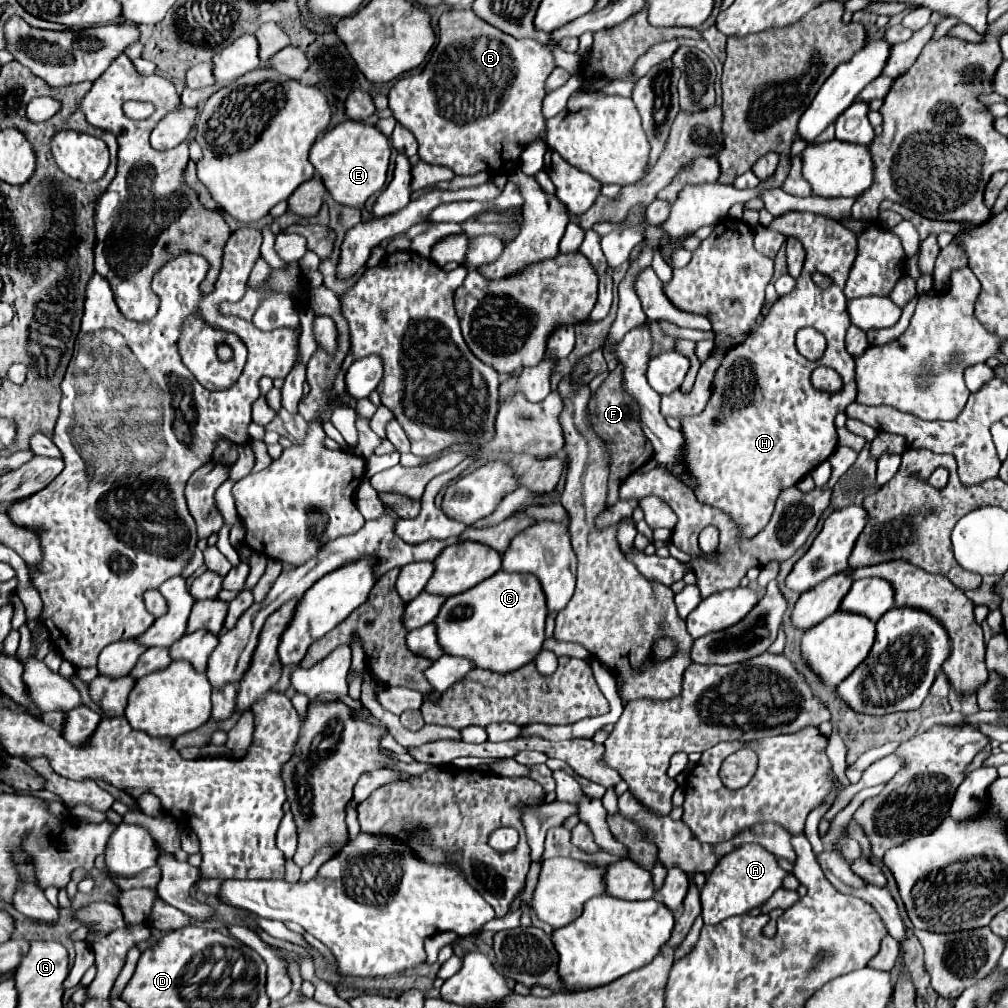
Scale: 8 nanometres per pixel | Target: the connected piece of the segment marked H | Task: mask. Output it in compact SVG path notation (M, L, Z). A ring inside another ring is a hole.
M787 212L775 218L769 228L785 234L786 238L790 236L799 238L807 252L805 266L797 280L797 286L791 294L781 296L773 304L771 312L765 316L761 326L757 326L743 344L731 348L725 354L715 374L713 394L707 408L699 416L683 418L683 436L687 438L687 464L689 472L697 478L699 484L695 488L695 496L701 502L731 514L745 538L753 538L761 528L767 526L775 508L775 500L785 488L795 486L803 476L807 476L815 466L819 466L833 454L839 440L835 428L835 416L843 412L857 396L855 372L853 372L855 362L853 356L845 350L845 332L851 326L851 322L849 314L845 312L847 298L843 294L843 286L855 262L855 252L857 252L855 234L847 230L843 224L833 222L831 218L811 212ZM813 272L831 278L831 286L827 290L821 290L811 280ZM805 326L813 326L827 338L827 350L823 358L817 362L807 360L795 348L795 334ZM817 366L833 368L841 376L843 388L839 392L821 392L813 388L811 372Z

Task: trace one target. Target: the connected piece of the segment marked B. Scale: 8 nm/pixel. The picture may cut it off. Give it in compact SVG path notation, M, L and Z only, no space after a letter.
M449 10L439 20L439 40L427 66L415 74L397 80L389 92L389 108L393 118L413 132L419 142L419 158L427 164L447 166L457 176L471 176L477 172L509 174L517 168L521 150L537 134L545 134L547 120L541 112L547 94L545 80L555 70L551 46L531 38L513 38L495 26L489 26L473 10Z

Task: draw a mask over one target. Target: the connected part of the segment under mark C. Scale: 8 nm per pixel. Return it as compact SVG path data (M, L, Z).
M499 570L489 580L447 598L433 620L439 644L445 654L463 656L477 668L493 672L511 672L535 660L545 640L547 600L541 582L533 574L511 574Z

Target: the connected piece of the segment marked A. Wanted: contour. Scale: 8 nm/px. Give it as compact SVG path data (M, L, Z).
M743 844L737 850L725 854L713 872L707 876L705 886L701 888L701 906L703 906L703 920L705 924L719 924L729 916L747 914L753 908L763 906L771 894L781 888L785 876L792 873L779 868L777 858L769 854L763 846L757 844Z

